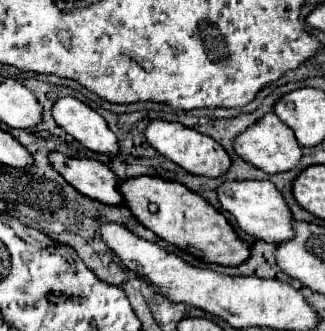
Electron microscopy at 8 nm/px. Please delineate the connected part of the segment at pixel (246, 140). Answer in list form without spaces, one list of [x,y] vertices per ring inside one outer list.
[[[273,112],[265,114],[263,120],[253,124],[249,130],[245,130],[241,136],[235,138],[235,152],[249,164],[265,170],[267,174],[277,174],[277,172],[287,172],[299,166],[303,158],[303,150],[299,142],[295,142],[295,136],[291,128],[287,128]]]

